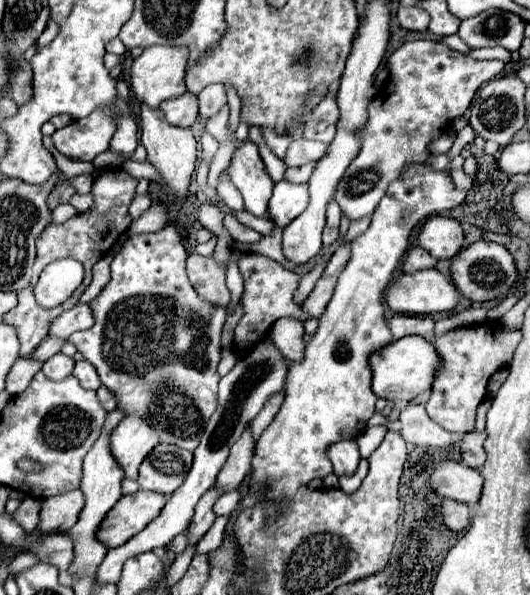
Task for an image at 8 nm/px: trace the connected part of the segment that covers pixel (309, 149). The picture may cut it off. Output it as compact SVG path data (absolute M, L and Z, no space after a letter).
M296 139L288 153L284 163L288 167L298 167L302 163L310 163L310 161L318 161L324 153L326 153L328 145L326 143L318 143L318 141L308 141L308 139Z

